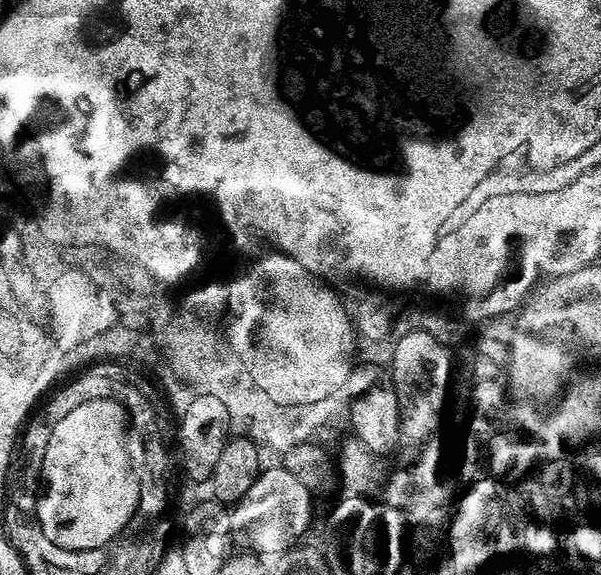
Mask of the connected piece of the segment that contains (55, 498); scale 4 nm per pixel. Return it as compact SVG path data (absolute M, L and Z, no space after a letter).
M111 399L91 400L87 404L81 404L75 408L74 412L69 412L63 420L58 420L51 427L52 434L49 437L49 446L46 448L42 493L39 496L39 502L34 511L34 517L39 522L42 532L46 532L46 536L50 536L50 540L54 540L54 544L58 544L62 548L70 548L71 550L92 550L100 547L107 547L124 530L124 525L137 513L139 504L139 484L141 475L141 466L143 464L143 445L140 438L133 427L130 425L129 416L122 404L115 403Z

